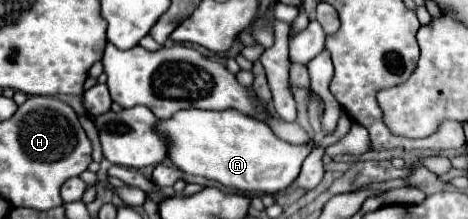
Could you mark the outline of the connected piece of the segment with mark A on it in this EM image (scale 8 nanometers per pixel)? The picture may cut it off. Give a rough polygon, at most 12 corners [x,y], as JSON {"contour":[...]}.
{"contour":[[236,109],[158,121],[180,171],[238,191],[278,193],[314,147],[278,139]]}

